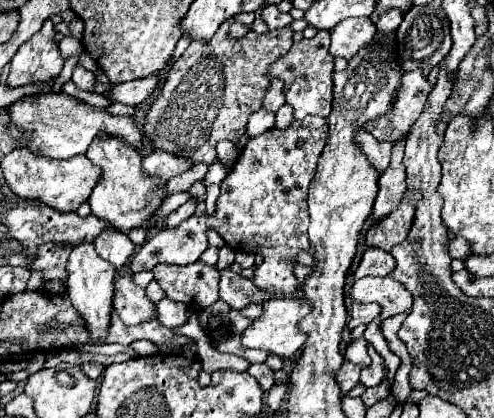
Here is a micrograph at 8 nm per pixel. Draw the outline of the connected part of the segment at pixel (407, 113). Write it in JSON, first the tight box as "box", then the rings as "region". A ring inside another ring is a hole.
{"box":[366,70,432,142],"region":[[[412,70],[402,76],[402,86],[398,90],[398,98],[394,102],[394,110],[390,118],[382,118],[378,122],[370,122],[366,130],[378,140],[396,142],[410,132],[410,126],[420,118],[422,106],[432,90],[432,84],[422,74],[422,70]]]}

